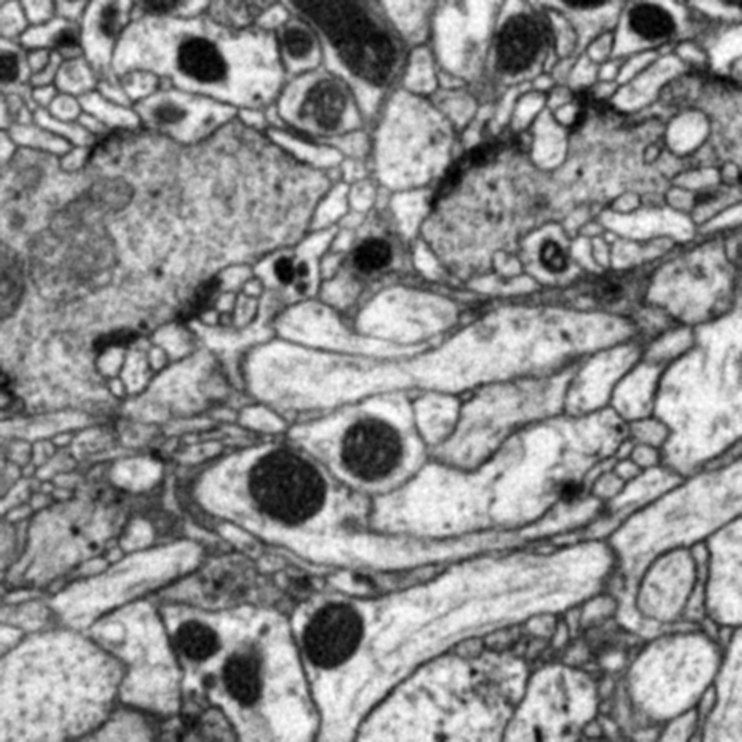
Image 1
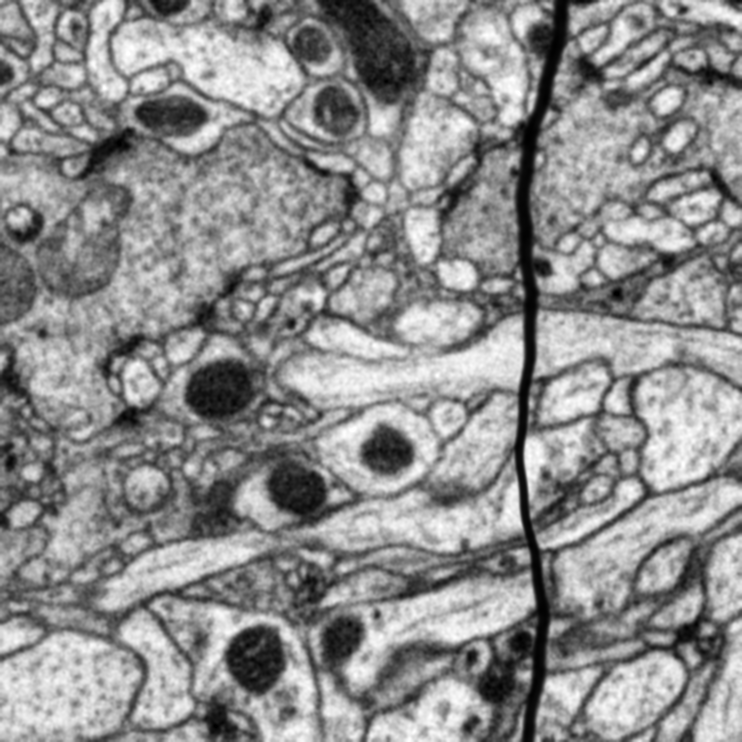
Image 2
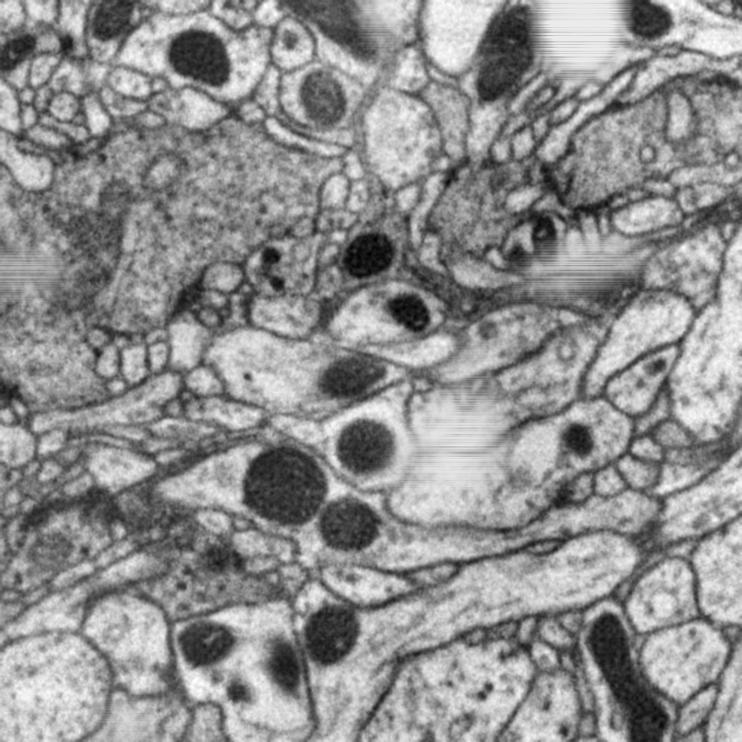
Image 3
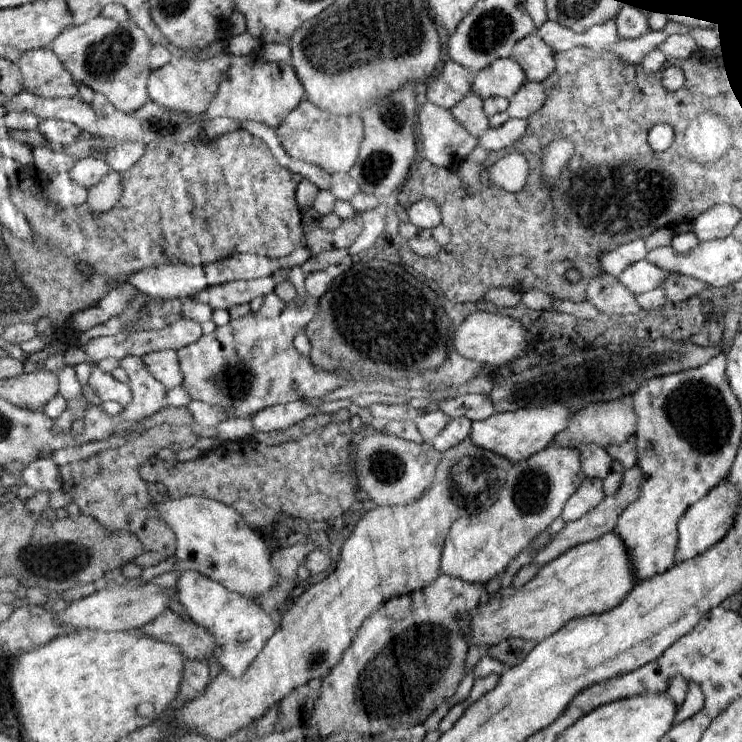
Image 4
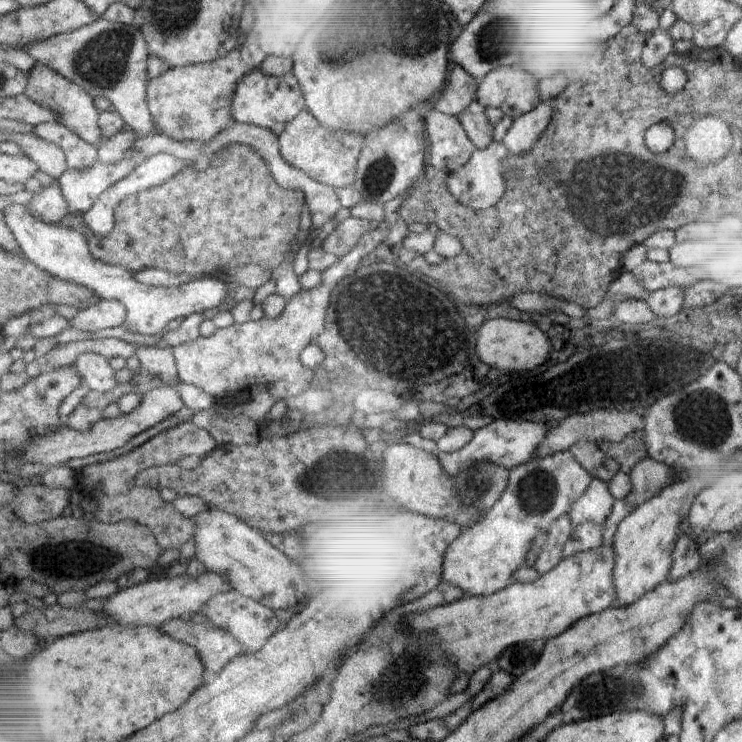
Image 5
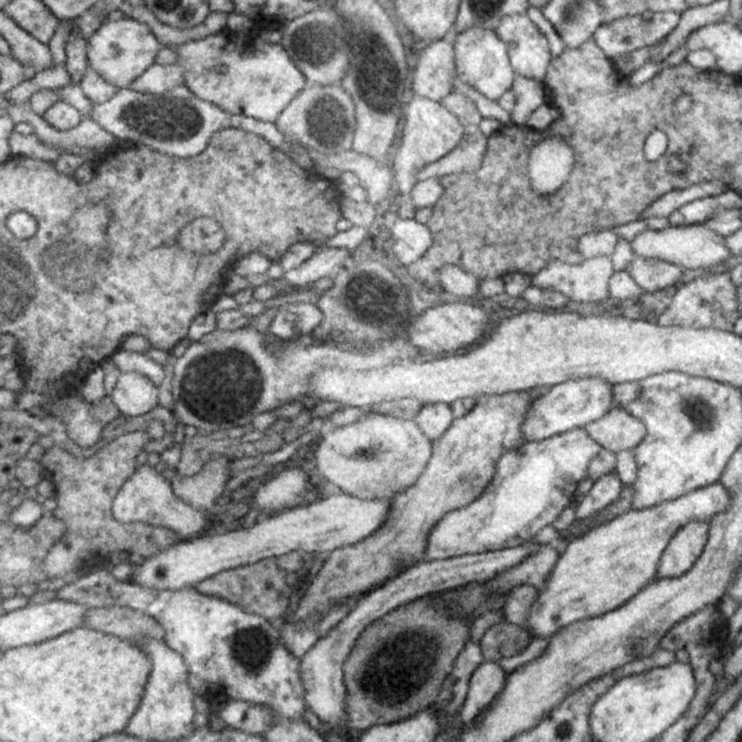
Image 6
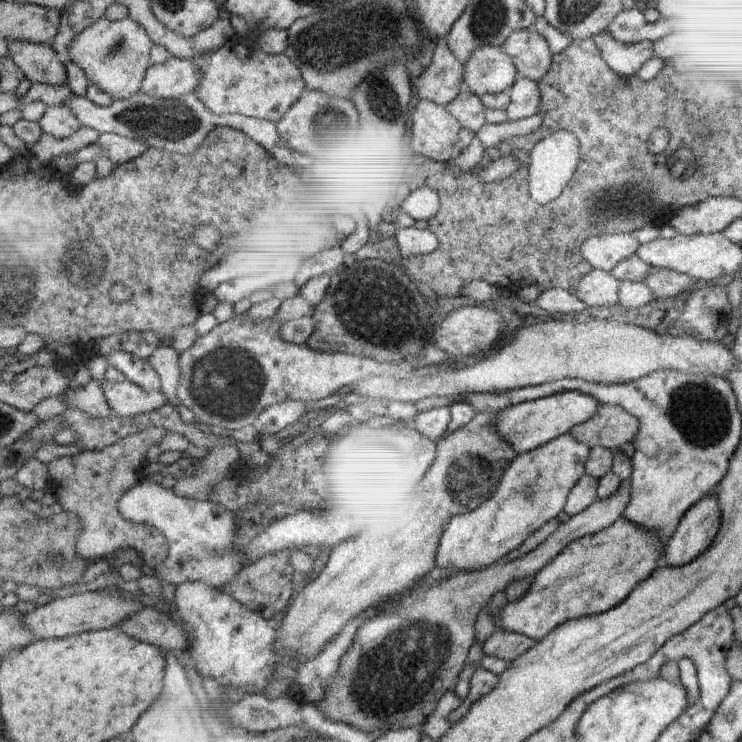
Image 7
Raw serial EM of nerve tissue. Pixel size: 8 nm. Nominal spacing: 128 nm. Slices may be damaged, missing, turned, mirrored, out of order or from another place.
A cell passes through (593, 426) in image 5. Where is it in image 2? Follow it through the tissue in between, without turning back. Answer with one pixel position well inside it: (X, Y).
(617, 433)

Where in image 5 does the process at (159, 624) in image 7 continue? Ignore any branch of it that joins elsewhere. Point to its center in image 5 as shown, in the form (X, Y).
(216, 647)

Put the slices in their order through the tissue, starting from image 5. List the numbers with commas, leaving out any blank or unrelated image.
5, 4, 7, 6, 2, 1, 3

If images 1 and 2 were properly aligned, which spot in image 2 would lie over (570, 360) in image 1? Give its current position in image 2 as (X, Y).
(555, 359)

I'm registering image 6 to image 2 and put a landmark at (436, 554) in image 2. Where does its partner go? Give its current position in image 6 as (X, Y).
(426, 554)

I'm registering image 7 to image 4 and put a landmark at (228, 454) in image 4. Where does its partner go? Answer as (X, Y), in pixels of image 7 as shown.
(228, 454)

